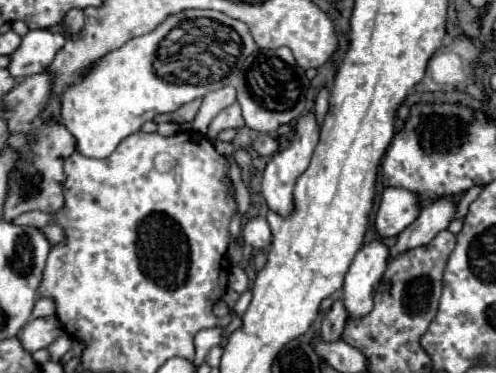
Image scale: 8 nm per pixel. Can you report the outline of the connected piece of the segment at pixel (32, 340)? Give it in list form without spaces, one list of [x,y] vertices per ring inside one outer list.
[[[57,315],[41,317],[41,319],[31,319],[31,321],[21,329],[21,333],[19,333],[23,347],[25,347],[29,353],[49,347],[49,345],[63,333],[63,327],[59,327],[59,325],[61,325],[61,321],[57,319]]]

